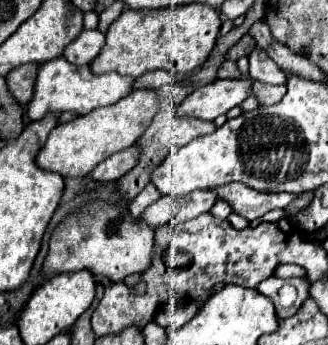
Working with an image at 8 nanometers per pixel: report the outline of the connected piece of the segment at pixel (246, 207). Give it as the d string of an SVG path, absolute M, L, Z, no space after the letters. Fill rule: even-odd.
M232 182L212 191L218 194L218 198L228 200L232 210L248 220L260 218L262 214L274 208L286 208L294 198L298 198L298 194L286 194L286 192L284 194L258 192L254 188L248 188L244 182Z

